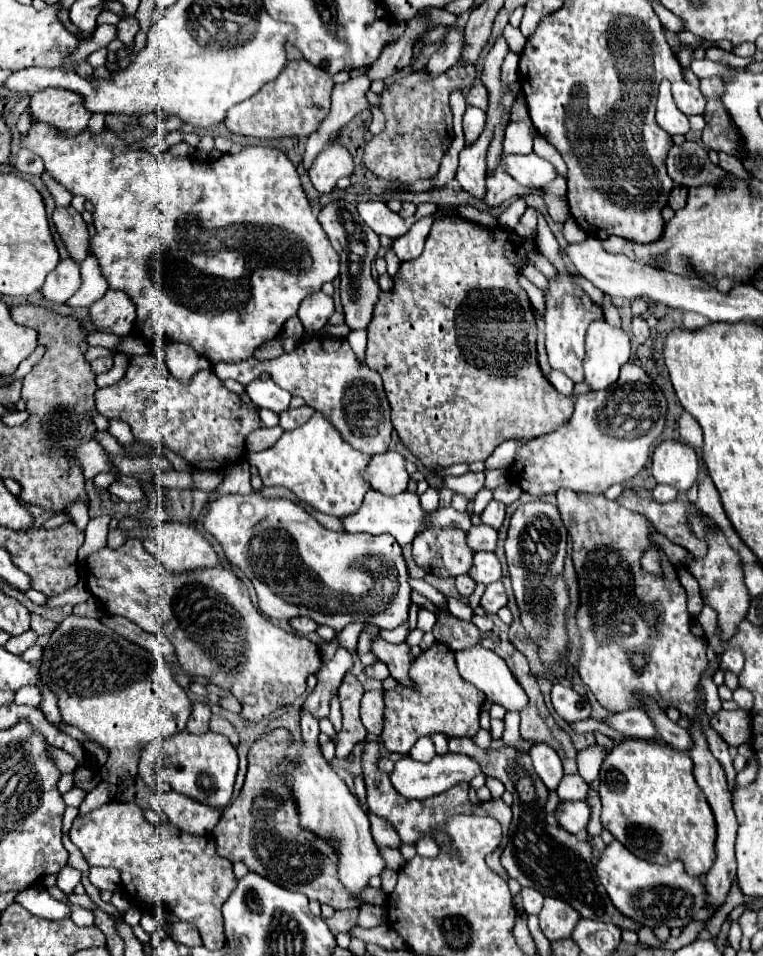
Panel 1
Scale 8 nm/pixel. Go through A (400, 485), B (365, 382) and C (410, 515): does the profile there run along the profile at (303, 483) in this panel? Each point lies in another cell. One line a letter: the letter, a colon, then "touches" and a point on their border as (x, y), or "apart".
A: touches (362, 476)
B: touches (341, 435)
C: touches (359, 507)

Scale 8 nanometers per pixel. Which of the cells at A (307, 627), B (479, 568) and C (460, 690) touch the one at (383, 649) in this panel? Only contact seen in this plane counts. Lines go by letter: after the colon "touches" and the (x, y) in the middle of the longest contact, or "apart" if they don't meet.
A: apart
B: apart
C: touches (409, 676)

